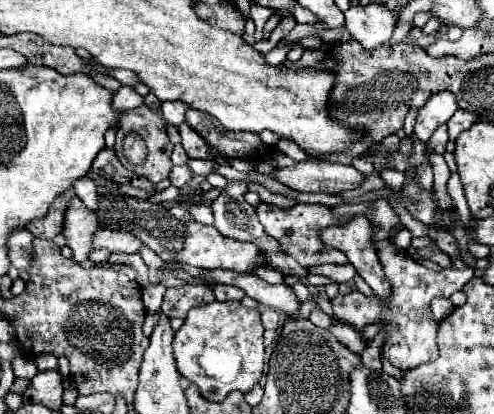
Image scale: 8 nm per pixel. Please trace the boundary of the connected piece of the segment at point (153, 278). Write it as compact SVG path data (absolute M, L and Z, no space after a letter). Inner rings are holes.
M146 245L142 246L139 253L149 269L149 281L151 284L158 284L157 269L165 265L165 262Z

